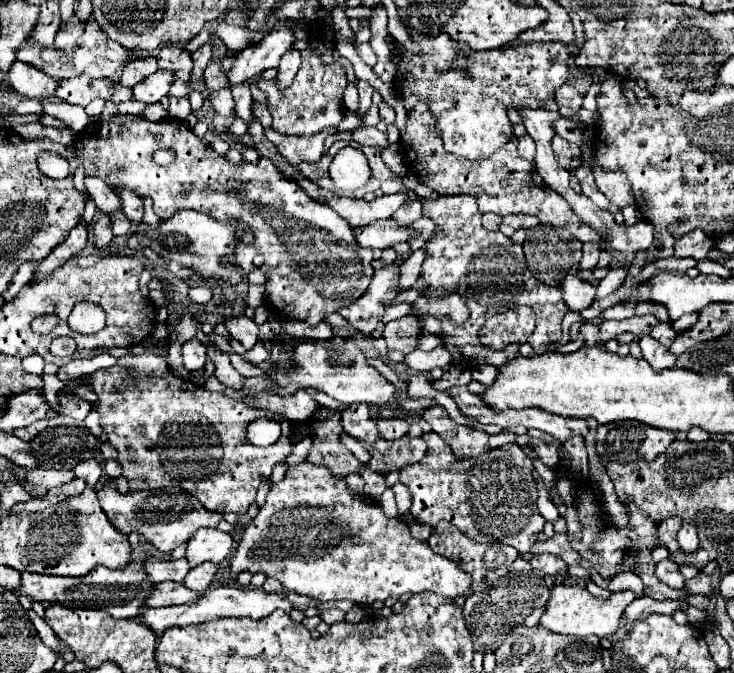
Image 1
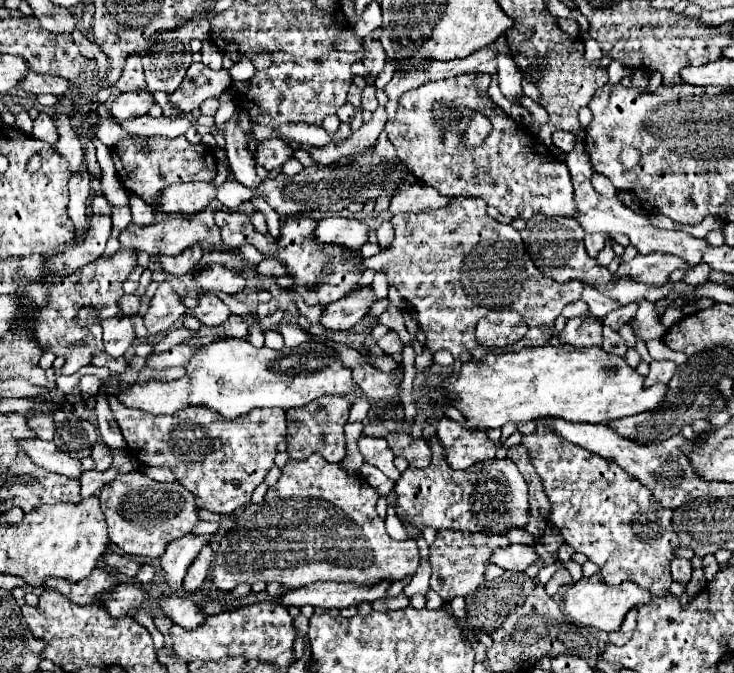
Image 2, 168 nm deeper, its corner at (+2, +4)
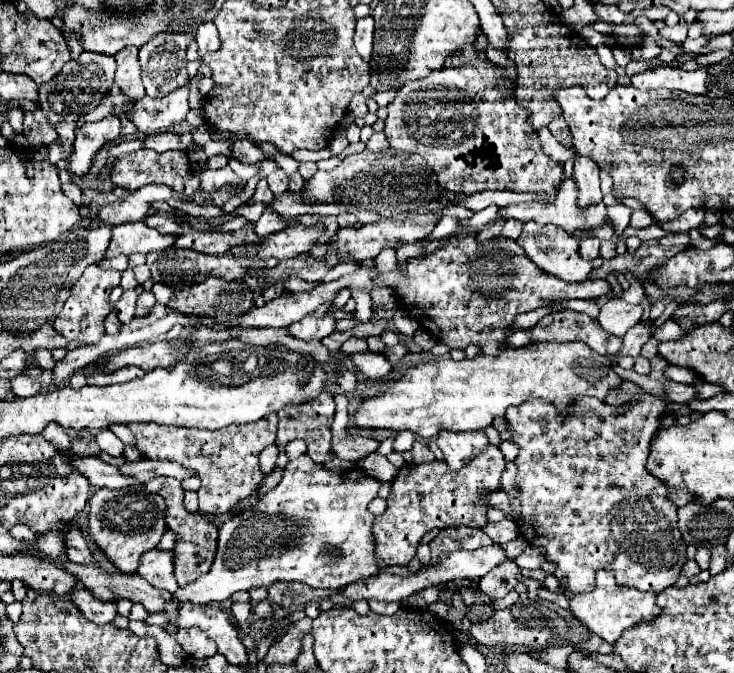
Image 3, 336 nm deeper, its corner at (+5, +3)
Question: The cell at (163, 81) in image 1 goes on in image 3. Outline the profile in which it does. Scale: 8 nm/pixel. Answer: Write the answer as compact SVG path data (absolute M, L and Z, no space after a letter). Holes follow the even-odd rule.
M112 113L102 121L84 125L76 131L74 139L74 151L70 155L70 171L76 177L90 175L92 163L96 153L110 141L116 141L120 137L120 119Z

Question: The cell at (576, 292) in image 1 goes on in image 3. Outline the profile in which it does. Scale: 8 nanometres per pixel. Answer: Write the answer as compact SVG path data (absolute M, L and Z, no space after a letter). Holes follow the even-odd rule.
M612 299L602 305L600 309L600 327L616 337L624 337L624 333L640 323L642 319L642 307L640 305L630 305L622 299Z

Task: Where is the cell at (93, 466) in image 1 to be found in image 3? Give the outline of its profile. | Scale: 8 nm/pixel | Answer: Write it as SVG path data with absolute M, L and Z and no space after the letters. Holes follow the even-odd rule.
M96 435L96 441L100 445L100 449L112 457L118 457L122 455L122 449L124 449L124 443L116 437L116 435Z

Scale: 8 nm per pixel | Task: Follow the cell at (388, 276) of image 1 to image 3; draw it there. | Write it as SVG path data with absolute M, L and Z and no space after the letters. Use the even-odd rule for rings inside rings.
M306 315L302 321L290 325L288 335L292 335L294 339L302 339L302 341L324 339L326 335L334 333L334 325L336 325L336 321L330 315L324 315L324 317Z

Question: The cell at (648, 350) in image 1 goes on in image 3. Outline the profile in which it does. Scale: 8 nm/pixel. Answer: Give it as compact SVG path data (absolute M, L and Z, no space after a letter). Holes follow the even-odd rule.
M648 393L634 399L640 401L618 417L614 417L614 407L594 397L574 399L574 407L570 407L568 415L560 415L554 403L546 403L544 399L530 399L518 407L510 407L504 415L508 431L512 433L510 441L520 449L514 459L518 467L514 485L520 495L508 497L508 493L498 487L498 491L486 497L486 507L512 515L514 523L520 527L520 535L530 545L542 549L546 559L556 565L556 579L566 579L560 589L564 589L568 597L594 590L598 569L612 569L616 581L626 587L658 593L678 581L688 561L686 543L678 531L676 505L670 503L666 485L658 483L644 467L650 439L660 427L658 419L668 401Z

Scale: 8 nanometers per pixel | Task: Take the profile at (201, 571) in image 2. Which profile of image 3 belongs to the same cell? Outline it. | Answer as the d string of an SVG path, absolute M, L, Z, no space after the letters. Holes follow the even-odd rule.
M156 477L146 483L146 489L150 493L158 493L166 501L166 527L176 533L176 545L172 549L174 553L174 575L180 587L196 581L200 575L206 575L212 567L216 545L218 545L218 529L200 513L190 513L184 507L184 489L178 479L170 477Z

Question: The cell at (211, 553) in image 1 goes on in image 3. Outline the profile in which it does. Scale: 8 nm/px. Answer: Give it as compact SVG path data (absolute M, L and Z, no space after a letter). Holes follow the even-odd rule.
M146 551L142 555L140 565L138 565L138 575L144 577L152 587L156 589L166 589L168 593L174 593L178 589L176 579L174 579L174 561L172 561L172 551Z

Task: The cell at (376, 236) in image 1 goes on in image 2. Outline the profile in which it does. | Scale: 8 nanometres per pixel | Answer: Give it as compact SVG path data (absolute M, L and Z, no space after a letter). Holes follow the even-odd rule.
M323 218L315 230L315 238L317 242L331 242L359 250L369 242L369 226L357 218Z

